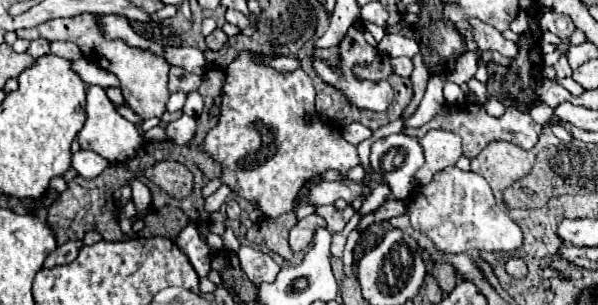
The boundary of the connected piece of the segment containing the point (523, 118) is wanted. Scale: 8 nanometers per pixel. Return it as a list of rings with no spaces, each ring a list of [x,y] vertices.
[[[462,103],[462,105],[446,105],[442,113],[438,113],[436,117],[432,117],[432,121],[428,121],[426,125],[418,127],[418,129],[406,129],[404,133],[410,135],[410,137],[424,137],[426,135],[426,129],[444,129],[444,131],[452,131],[456,135],[462,137],[462,145],[464,145],[464,155],[468,159],[476,157],[490,141],[496,141],[496,139],[504,139],[504,141],[510,141],[522,149],[532,149],[538,141],[538,135],[542,133],[542,125],[536,125],[528,113],[522,113],[518,111],[516,107],[508,107],[506,113],[502,117],[490,117],[486,113],[486,109],[482,105],[468,105],[468,103]]]

